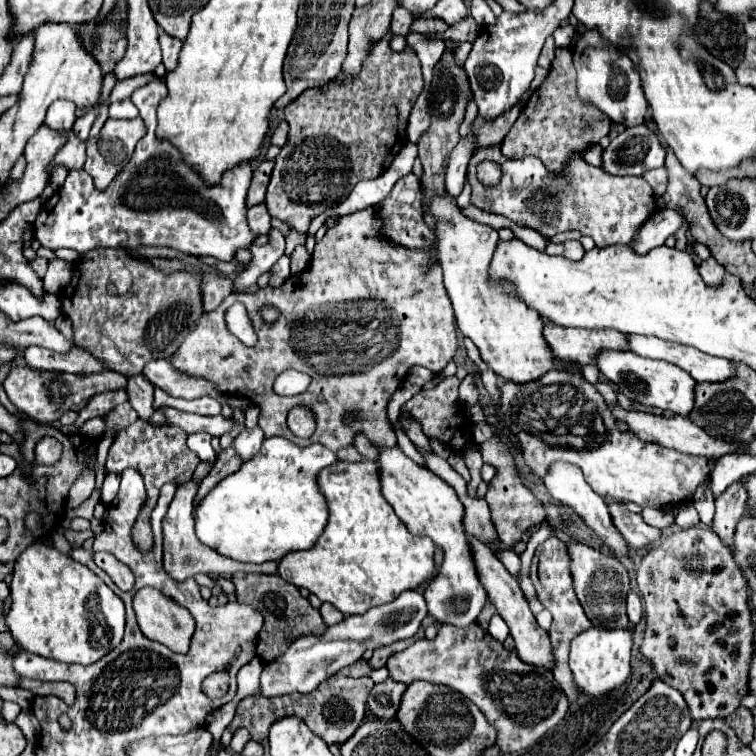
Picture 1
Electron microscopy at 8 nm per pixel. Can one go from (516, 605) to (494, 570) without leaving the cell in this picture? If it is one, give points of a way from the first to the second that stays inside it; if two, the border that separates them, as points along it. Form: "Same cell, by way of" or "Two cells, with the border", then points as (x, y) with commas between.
Same cell, by way of (503, 590)

